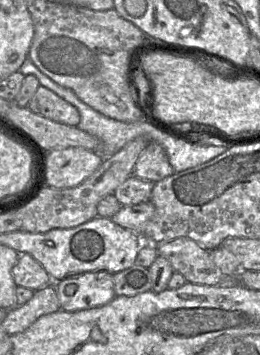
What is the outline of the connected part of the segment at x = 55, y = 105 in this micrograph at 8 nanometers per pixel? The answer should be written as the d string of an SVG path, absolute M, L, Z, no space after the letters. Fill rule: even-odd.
M41 85L27 108L37 115L68 126L77 127L80 121L79 111L73 105Z

